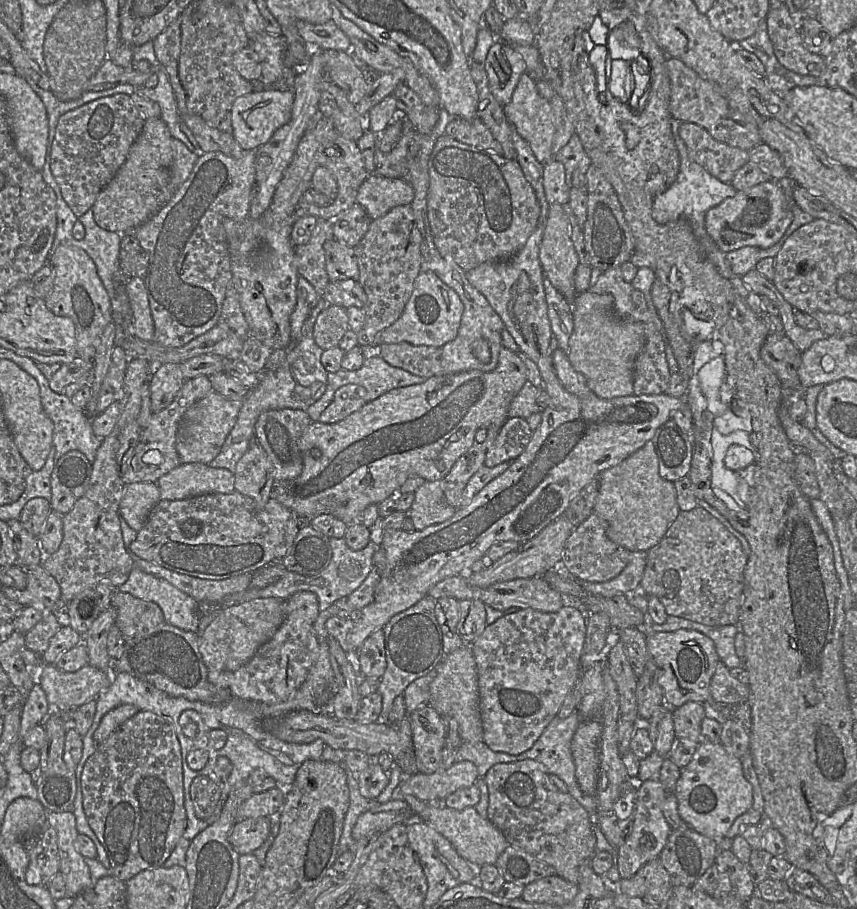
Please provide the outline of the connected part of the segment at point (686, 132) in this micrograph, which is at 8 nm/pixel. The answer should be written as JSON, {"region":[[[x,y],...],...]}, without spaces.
{"region":[[[681,122],[679,135],[687,147],[689,158],[723,183],[731,183],[736,172],[749,162],[748,151],[715,140],[704,128],[695,123]]]}

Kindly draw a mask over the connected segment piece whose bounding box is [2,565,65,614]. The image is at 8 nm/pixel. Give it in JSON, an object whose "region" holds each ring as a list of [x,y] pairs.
{"region":[[[35,565],[24,568],[27,576],[27,586],[19,590],[3,587],[3,594],[21,606],[36,606],[46,613],[62,614],[65,605],[61,600],[61,589],[56,580],[42,567]]]}

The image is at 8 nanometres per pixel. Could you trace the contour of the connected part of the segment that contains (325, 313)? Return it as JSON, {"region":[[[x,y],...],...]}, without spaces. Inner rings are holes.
{"region":[[[329,305],[316,318],[313,337],[322,350],[327,350],[339,346],[348,329],[349,320],[346,308]]]}

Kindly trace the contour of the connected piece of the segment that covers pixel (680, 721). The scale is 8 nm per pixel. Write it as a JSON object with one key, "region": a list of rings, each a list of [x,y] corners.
{"region":[[[688,701],[683,705],[672,708],[675,736],[678,739],[688,739],[700,743],[702,720],[707,716],[701,703]]]}

